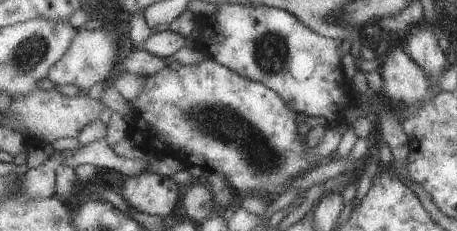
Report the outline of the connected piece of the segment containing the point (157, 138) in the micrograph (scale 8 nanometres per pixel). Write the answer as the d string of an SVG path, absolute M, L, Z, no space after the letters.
M211 58L198 61L194 64L181 65L179 70L175 71L169 69L168 66L163 67L155 74L147 75L145 82L143 82L143 88L141 88L138 96L131 101L131 104L133 106L133 120L132 124L129 125L126 137L134 147L141 148L142 151L144 150L146 152L157 152L157 154L171 156L186 166L193 164L203 169L217 170L217 172L221 172L221 174L225 176L224 180L227 186L233 186L233 188L237 188L237 190L240 190L242 193L261 193L271 200L273 196L277 196L289 188L289 184L293 182L298 174L309 171L309 169L305 170L305 168L309 166L309 160L301 158L300 154L300 151L308 146L305 140L299 142L299 140L295 138L295 127L301 117L295 114L271 89L263 86L260 82L249 80L248 78L239 76L237 73L231 72L231 70L221 66Z

